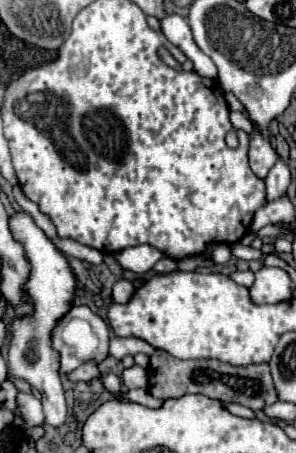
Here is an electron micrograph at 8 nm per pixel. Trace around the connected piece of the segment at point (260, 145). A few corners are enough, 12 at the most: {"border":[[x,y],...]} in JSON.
{"border":[[259,131],[251,133],[249,167],[265,179],[279,157]]}

